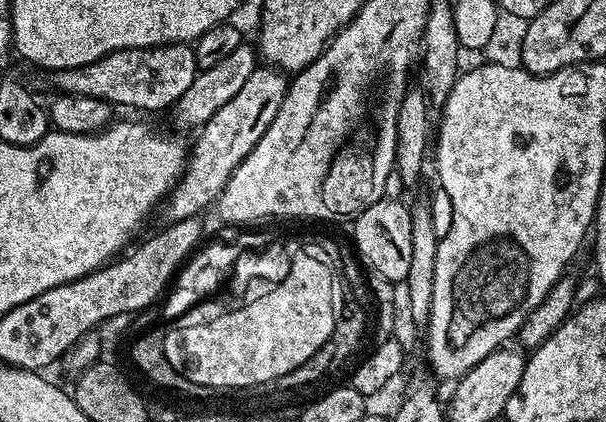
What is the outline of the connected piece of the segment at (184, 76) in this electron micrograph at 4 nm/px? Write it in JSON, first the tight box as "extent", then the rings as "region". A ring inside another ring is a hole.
{"extent":[51,43,197,113],"region":[[[181,43],[152,45],[148,49],[119,49],[89,65],[55,70],[51,77],[60,93],[93,97],[113,107],[125,105],[128,109],[145,109],[148,113],[156,113],[159,109],[171,110],[190,88],[190,83],[194,83],[197,72],[195,48],[191,44]]]}

